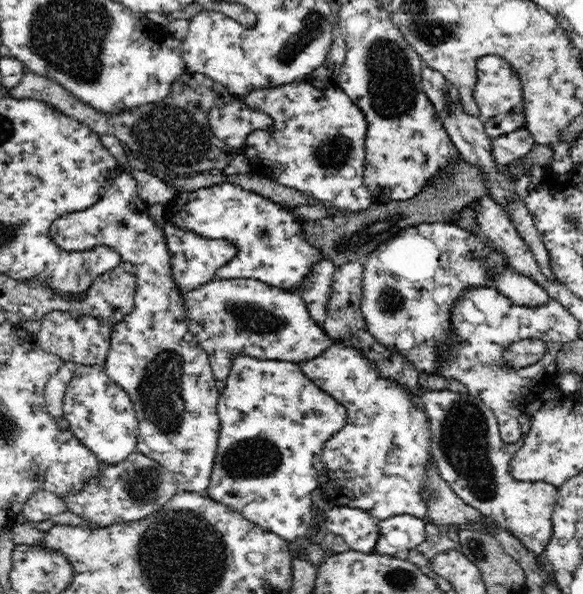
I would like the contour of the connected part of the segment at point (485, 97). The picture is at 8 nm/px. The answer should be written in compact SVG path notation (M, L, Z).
M485 55L477 62L475 105L483 120L523 109L523 89L514 67L497 55Z

